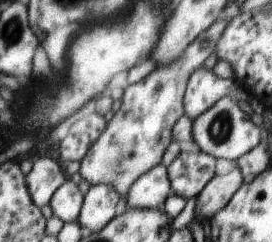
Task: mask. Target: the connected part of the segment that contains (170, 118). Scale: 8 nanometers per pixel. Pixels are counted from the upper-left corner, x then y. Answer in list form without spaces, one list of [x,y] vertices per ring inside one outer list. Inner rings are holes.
[[[229,19],[218,20],[183,53],[183,56],[176,63],[165,68],[157,67],[147,77],[136,84],[130,85],[124,91],[121,109],[115,115],[111,115],[112,121],[108,123],[101,138],[91,147],[89,154],[81,162],[82,167],[79,173],[86,181],[92,186],[113,185],[120,197],[127,201],[134,184],[145,173],[152,171],[163,163],[163,155],[167,153],[167,147],[174,140],[173,129],[177,126],[181,117],[186,115],[184,98],[193,73],[196,73],[203,63],[216,52],[218,41],[228,27],[228,23]]]

